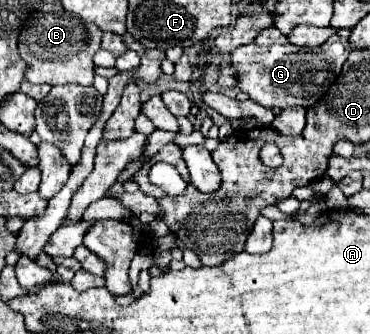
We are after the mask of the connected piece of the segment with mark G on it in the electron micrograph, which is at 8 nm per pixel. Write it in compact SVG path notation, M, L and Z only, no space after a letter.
M263 29L249 45L243 45L231 53L233 67L237 69L239 89L249 93L253 101L273 109L293 107L295 103L317 103L323 97L323 89L333 85L337 75L341 73L347 55L351 53L351 43L347 39L339 39L335 43L325 43L321 49L297 47L287 41L287 37L275 29Z

